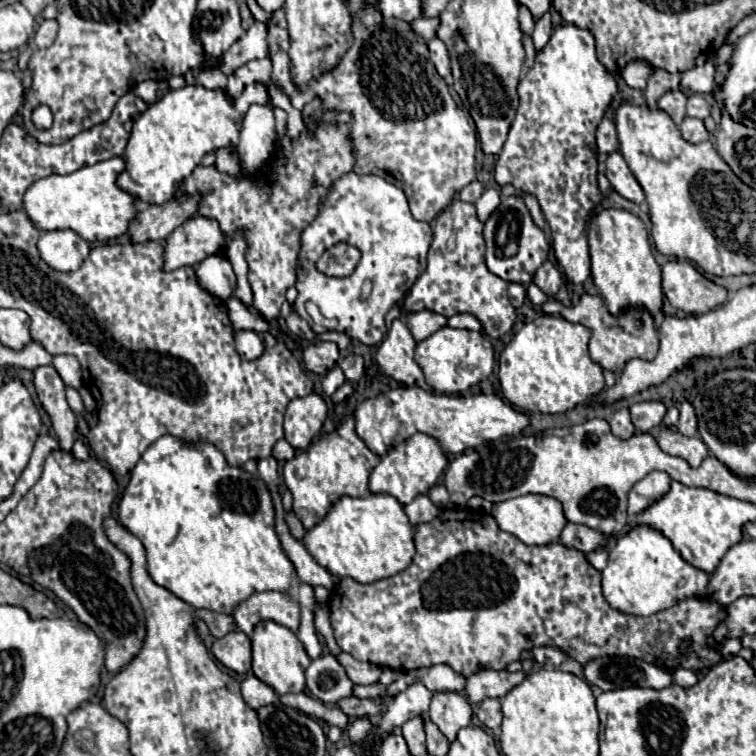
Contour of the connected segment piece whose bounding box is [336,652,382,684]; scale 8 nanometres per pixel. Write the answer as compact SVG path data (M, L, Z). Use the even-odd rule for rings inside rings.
M340 652L336 656L336 660L344 666L348 678L352 678L354 684L374 684L374 682L378 682L378 678L382 674L380 666L366 664L366 662L360 662L360 660L354 662L354 658L348 652Z

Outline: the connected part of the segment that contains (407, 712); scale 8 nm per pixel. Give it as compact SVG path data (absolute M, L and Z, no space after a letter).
M412 684L404 692L396 694L394 700L390 702L388 710L384 712L382 720L378 722L372 738L380 740L380 738L388 736L394 728L402 726L406 720L426 714L432 696L434 694L424 684Z

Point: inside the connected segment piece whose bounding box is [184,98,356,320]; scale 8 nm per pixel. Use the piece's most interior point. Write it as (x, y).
(273, 210)

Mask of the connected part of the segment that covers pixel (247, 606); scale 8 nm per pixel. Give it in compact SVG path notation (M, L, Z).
M258 592L252 594L248 600L240 602L240 606L234 612L234 620L238 630L246 632L248 636L262 620L272 620L290 628L292 632L298 632L300 606L296 600L282 592Z

